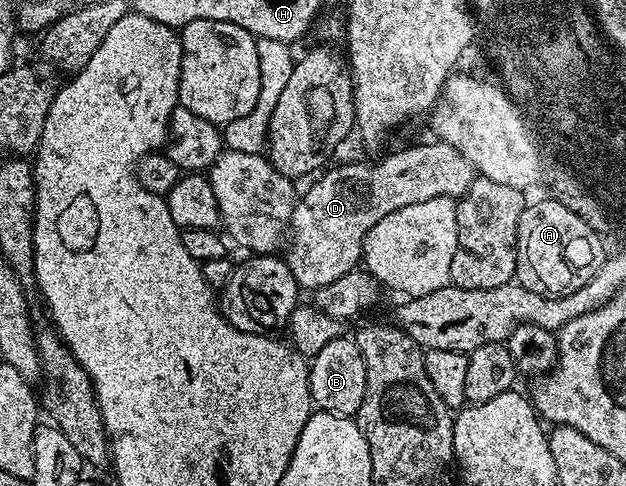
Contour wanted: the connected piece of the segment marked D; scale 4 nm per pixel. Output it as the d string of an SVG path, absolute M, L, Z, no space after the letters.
M439 140L431 141L424 142L421 146L408 146L405 150L382 159L377 166L367 166L364 162L348 162L345 166L333 165L315 179L317 182L305 194L303 191L297 197L296 208L292 213L286 261L290 272L294 272L294 280L301 291L315 292L357 269L364 256L364 241L370 228L374 228L374 224L379 222L387 222L390 212L398 212L398 208L406 208L410 204L422 204L422 200L459 200L468 193L468 189L472 187L474 171L466 156L462 156L462 152L458 152L458 148L450 144Z

